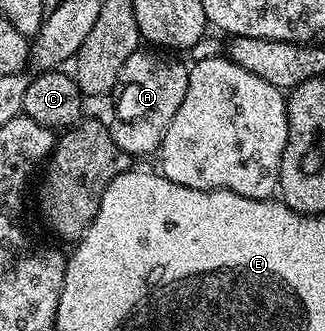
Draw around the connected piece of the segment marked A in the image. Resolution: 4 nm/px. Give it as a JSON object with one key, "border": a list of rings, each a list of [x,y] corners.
{"border":[[[155,49],[135,51],[119,74],[119,100],[115,103],[117,118],[113,124],[117,127],[120,145],[126,145],[132,157],[158,152],[177,109],[181,109],[181,101],[185,101],[185,89],[189,85],[188,64],[166,59],[163,55],[166,54]]]}

